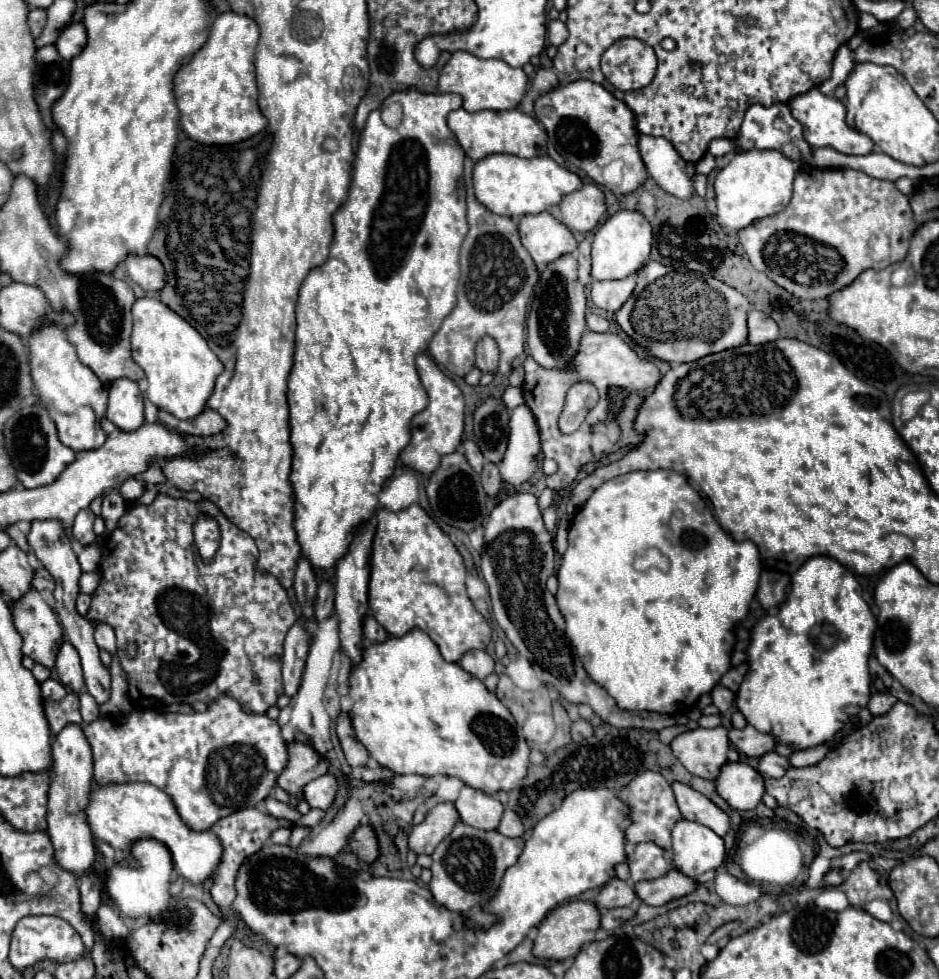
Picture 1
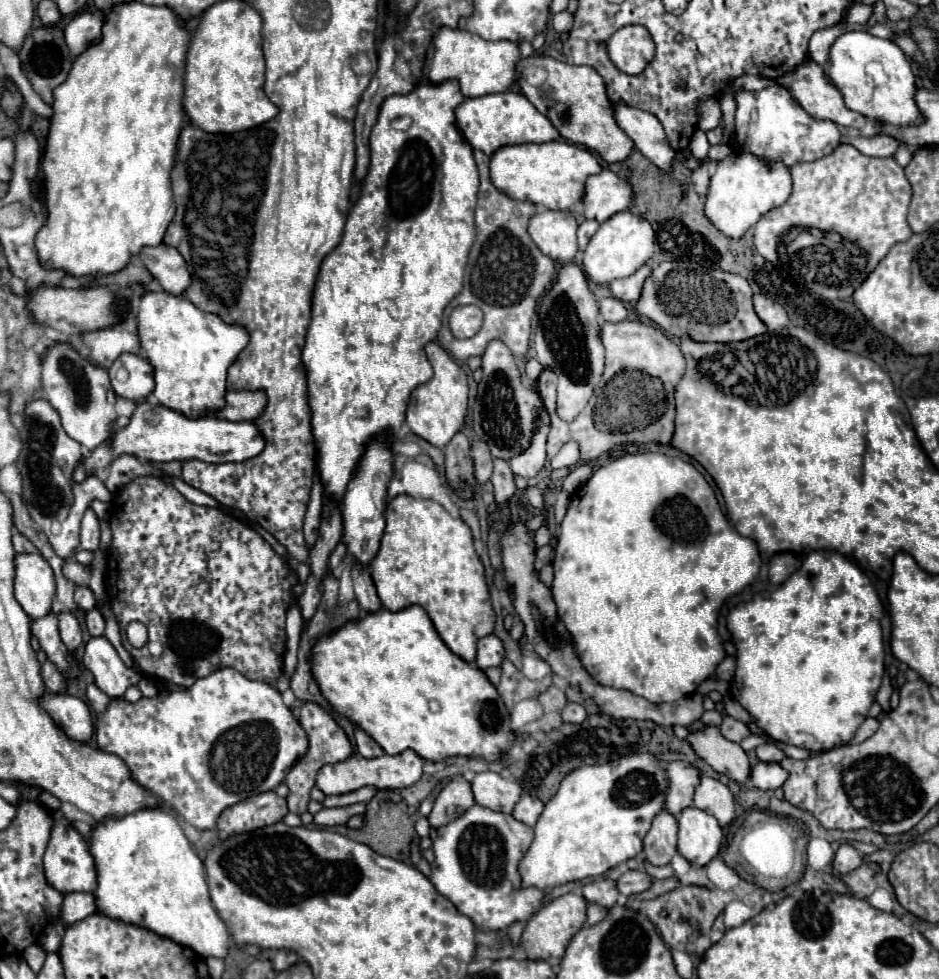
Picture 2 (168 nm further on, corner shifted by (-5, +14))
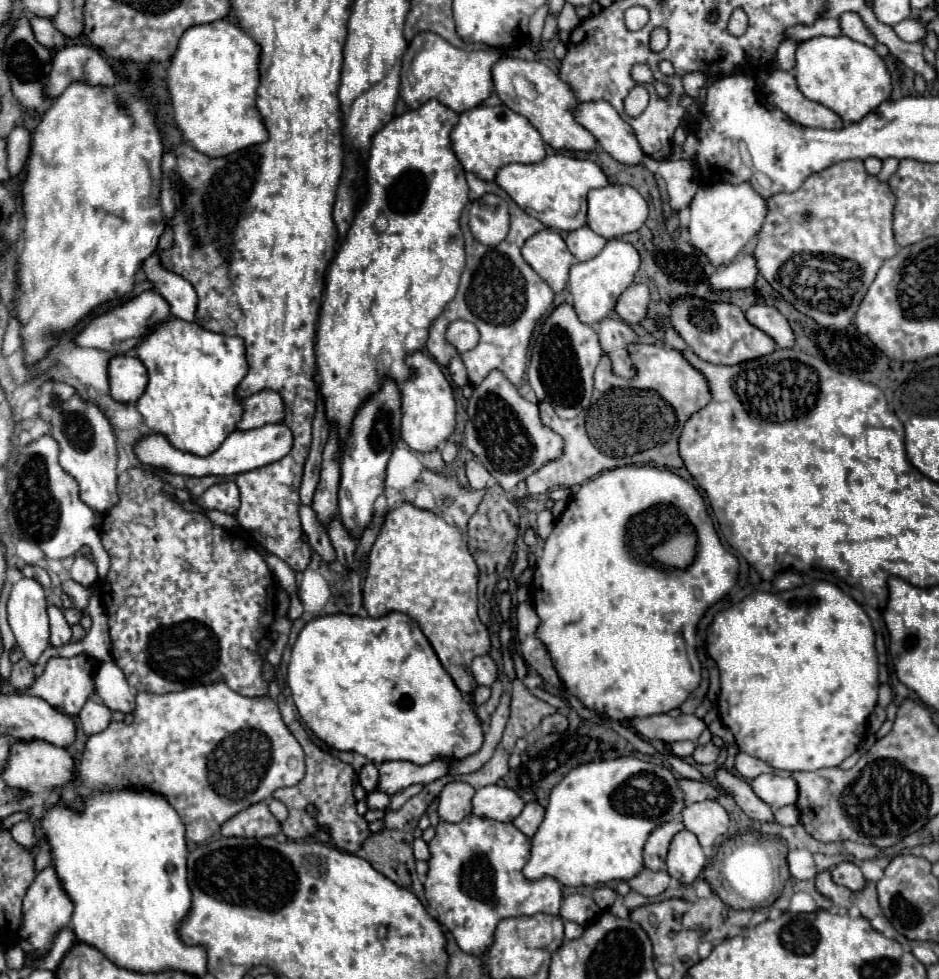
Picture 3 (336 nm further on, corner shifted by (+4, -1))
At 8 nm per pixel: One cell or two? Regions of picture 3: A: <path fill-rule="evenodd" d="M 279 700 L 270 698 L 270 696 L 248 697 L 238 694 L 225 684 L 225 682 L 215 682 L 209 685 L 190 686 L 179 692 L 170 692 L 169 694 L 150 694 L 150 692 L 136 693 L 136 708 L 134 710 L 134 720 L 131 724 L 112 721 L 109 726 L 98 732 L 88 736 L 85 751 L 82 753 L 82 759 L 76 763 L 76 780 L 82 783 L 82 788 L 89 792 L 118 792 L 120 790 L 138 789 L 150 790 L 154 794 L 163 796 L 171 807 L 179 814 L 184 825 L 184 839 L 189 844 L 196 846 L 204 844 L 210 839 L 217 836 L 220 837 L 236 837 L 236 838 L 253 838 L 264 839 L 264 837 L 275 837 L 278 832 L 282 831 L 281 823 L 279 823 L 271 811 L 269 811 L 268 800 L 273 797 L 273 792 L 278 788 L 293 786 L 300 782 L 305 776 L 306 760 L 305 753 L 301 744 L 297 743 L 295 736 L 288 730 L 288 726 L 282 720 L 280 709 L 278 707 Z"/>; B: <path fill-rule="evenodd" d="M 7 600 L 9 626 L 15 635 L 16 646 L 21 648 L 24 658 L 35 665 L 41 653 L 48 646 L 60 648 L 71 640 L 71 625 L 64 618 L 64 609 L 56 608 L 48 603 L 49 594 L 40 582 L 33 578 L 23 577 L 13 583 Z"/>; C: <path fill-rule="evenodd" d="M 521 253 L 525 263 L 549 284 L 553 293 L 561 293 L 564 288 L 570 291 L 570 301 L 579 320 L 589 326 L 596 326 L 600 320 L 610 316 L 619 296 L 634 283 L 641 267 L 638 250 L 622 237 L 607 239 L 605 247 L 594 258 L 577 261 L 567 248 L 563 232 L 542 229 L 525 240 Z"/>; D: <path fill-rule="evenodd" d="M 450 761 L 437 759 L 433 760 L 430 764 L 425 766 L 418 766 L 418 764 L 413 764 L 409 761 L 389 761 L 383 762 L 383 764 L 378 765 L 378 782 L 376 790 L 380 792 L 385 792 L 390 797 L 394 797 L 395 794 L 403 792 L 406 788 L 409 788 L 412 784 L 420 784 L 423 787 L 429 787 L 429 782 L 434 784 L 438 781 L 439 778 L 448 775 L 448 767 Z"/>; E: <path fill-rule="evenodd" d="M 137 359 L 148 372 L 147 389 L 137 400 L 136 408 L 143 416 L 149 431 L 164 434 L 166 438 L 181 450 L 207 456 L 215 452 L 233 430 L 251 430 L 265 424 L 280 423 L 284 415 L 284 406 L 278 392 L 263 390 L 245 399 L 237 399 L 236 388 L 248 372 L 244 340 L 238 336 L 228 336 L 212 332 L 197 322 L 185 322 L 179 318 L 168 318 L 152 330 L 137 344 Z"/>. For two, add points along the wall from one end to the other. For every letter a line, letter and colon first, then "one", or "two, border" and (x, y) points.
A: two, border (267, 801), (252, 803), (229, 817), (220, 826), (219, 835)
B: two, border (49, 604), (46, 611), (49, 625), (48, 641), (50, 644)
C: two, border (578, 261), (569, 269), (567, 287)
D: one
E: two, border (240, 399), (241, 415), (235, 425), (236, 428)

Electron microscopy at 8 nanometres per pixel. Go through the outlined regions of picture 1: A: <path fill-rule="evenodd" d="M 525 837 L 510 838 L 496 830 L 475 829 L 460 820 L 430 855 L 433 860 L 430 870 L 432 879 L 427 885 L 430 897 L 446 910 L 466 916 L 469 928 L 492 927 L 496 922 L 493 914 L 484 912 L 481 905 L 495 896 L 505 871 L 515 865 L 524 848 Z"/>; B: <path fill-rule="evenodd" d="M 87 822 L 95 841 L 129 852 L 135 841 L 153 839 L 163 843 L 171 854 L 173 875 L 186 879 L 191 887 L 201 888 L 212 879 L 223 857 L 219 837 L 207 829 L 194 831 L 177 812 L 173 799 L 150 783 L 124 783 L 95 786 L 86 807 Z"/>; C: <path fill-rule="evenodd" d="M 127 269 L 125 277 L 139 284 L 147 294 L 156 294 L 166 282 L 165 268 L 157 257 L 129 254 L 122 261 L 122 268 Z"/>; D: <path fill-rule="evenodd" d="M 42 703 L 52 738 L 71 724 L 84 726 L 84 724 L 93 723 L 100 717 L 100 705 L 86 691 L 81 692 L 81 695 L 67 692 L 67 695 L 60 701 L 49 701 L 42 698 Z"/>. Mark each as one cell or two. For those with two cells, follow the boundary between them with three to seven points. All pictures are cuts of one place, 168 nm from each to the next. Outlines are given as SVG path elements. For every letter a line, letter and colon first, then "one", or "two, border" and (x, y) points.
A: one
B: one
C: one
D: two, border (78, 695), (79, 711), (84, 723)

